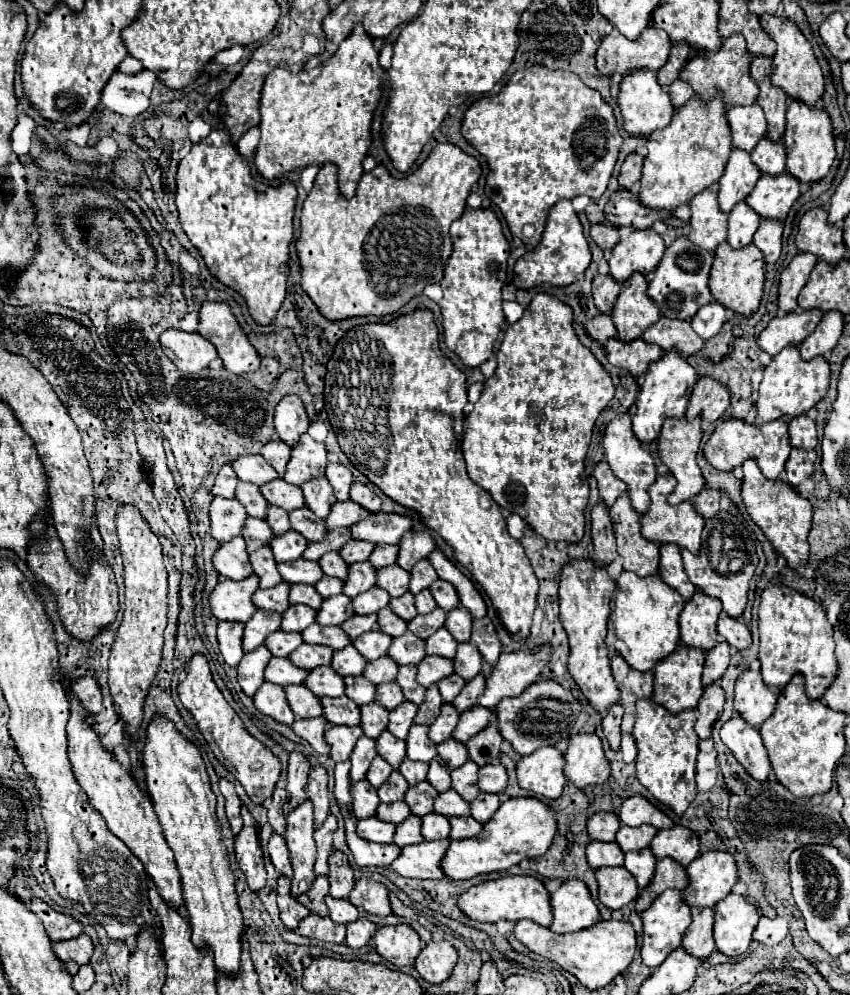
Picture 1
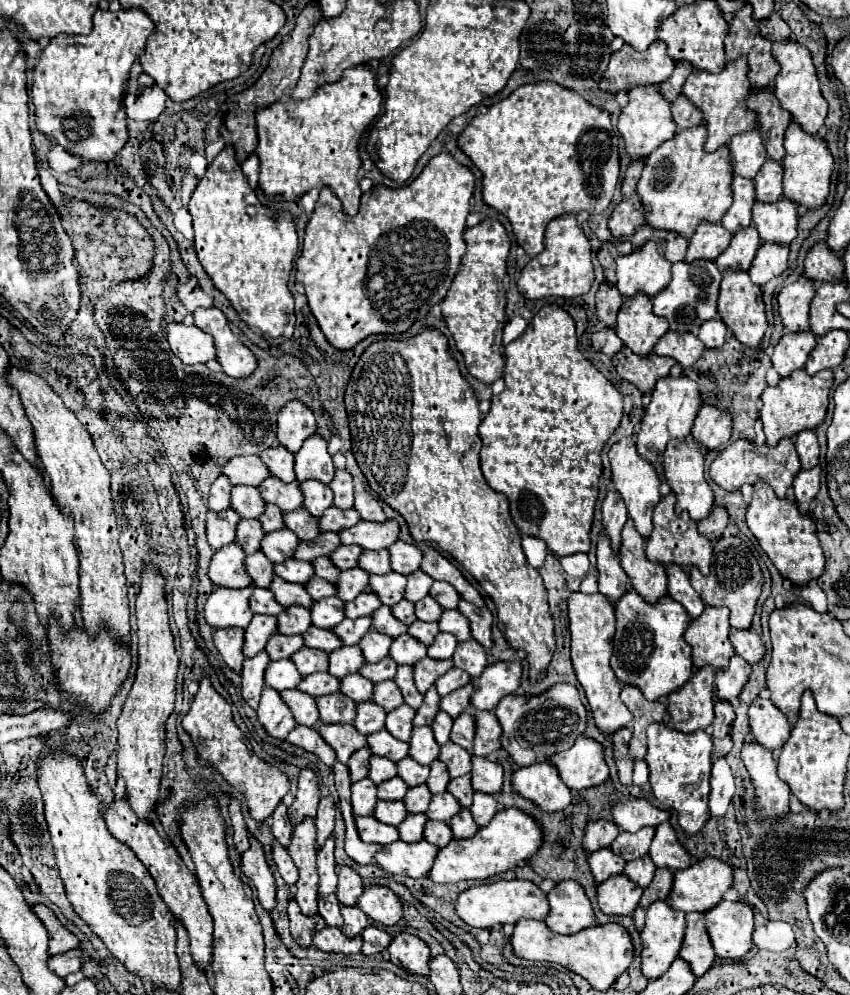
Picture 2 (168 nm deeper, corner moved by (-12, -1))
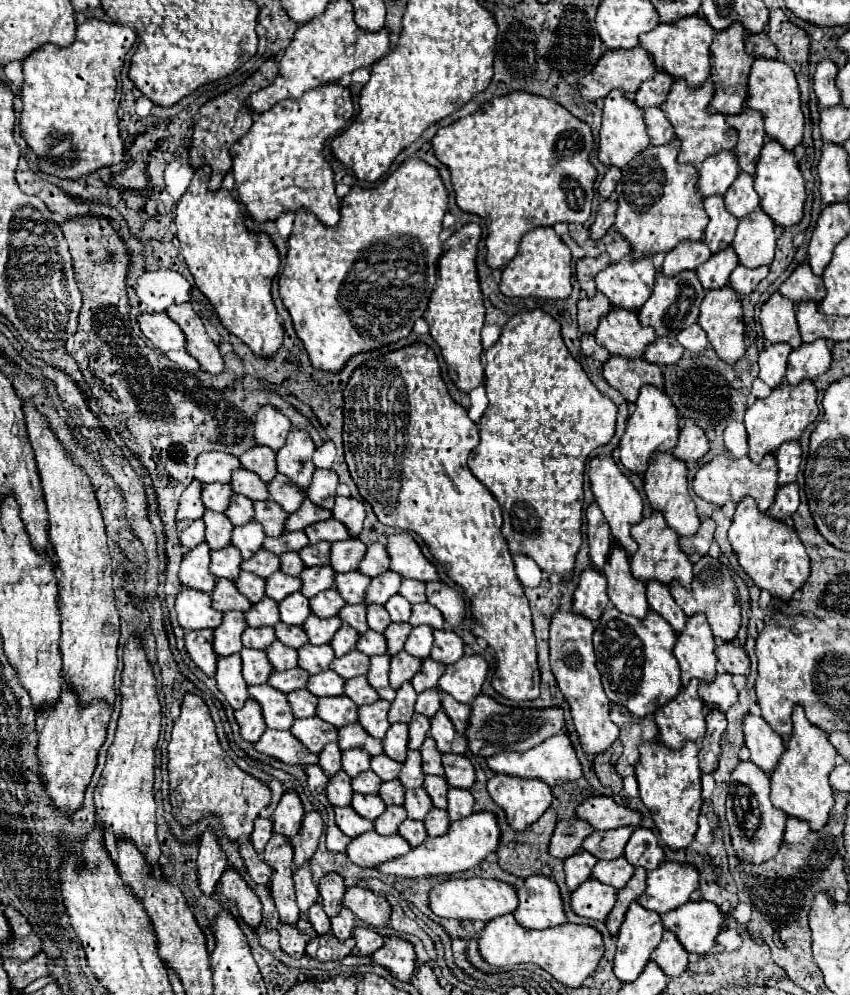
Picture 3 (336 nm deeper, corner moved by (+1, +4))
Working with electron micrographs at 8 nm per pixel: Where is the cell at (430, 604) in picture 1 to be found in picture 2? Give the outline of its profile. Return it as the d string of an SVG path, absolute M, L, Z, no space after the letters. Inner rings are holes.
M426 596L424 600L416 602L416 616L424 622L440 620L440 612L444 612L444 608L440 608L440 604L436 604L436 600L432 600L432 596Z

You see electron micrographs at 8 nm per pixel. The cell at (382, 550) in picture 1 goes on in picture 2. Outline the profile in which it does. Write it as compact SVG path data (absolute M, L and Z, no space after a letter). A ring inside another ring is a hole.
M364 550L362 556L360 556L358 566L364 568L366 572L370 572L370 574L388 574L388 572L392 572L388 550L376 550L376 552L366 552Z

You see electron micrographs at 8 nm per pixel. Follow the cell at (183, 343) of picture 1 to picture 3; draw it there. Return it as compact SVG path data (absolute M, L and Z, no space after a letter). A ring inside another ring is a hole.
M139 313L137 321L141 333L153 343L155 349L167 353L171 349L185 347L183 331L167 317L167 313Z

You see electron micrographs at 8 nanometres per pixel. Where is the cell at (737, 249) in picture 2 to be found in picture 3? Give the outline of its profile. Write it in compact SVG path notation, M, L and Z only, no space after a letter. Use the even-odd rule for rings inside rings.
M731 247L719 251L717 255L711 255L711 259L697 267L697 277L705 291L713 291L719 287L725 287L729 283L731 271L739 265L739 259L735 257L735 251Z

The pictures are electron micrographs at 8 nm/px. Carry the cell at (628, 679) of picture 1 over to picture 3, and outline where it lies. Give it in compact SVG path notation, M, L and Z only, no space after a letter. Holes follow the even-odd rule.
M613 705L613 709L611 709L611 721L619 727L619 731L621 731L619 739L623 743L623 753L621 753L615 769L621 777L633 775L635 765L639 763L639 745L643 741L657 739L657 725L655 725L653 717L635 719L627 713L625 707L617 707L617 705Z

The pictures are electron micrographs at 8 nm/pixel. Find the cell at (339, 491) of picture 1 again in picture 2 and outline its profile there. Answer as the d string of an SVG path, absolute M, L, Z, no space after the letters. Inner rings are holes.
M336 470L336 476L330 482L330 488L334 490L334 506L338 506L338 508L354 506L354 482L352 482L350 472Z

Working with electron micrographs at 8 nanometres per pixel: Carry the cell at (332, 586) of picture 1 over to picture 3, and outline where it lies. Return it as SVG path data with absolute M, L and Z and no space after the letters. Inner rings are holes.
M275 573L275 575L269 575L267 577L267 587L265 587L265 595L275 599L275 601L281 601L285 599L287 595L295 593L301 589L301 581L297 577L291 577L291 575L283 575L283 573Z

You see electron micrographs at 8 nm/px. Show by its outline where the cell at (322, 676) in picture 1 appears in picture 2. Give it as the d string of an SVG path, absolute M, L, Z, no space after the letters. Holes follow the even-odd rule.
M314 672L314 674L306 676L298 688L302 692L318 698L318 696L326 696L332 692L340 692L340 680L336 680L336 676L332 676L330 672Z

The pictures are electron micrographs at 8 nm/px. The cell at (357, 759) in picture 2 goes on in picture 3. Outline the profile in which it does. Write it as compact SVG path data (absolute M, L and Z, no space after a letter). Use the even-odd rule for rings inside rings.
M327 743L327 747L323 747L323 751L319 753L319 767L327 775L335 775L335 771L341 769L341 751L337 743Z

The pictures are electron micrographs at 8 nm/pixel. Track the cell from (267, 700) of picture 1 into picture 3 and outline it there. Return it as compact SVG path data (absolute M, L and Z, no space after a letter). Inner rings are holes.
M247 699L245 707L235 711L235 719L237 719L237 725L239 725L239 735L249 743L257 743L259 737L263 735L265 727L267 727L263 723L259 703L255 703L253 699Z

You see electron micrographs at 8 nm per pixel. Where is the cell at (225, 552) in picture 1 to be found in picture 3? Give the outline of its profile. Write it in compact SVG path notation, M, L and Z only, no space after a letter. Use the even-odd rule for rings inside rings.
M199 543L195 549L183 555L183 561L177 573L181 585L203 593L209 593L213 589L217 579L209 573L209 553L211 549L207 547L207 543Z

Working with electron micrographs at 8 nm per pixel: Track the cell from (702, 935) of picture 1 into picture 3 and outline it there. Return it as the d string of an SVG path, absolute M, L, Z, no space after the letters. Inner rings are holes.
M671 931L663 933L663 939L659 943L659 947L655 947L655 951L651 953L651 961L655 961L665 975L669 977L677 977L685 971L687 963L689 963L689 953L683 951L681 943L675 939L675 935Z

